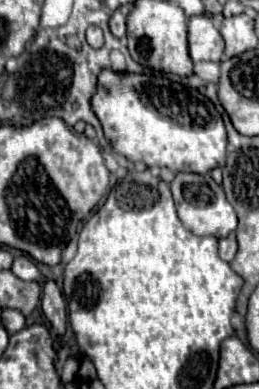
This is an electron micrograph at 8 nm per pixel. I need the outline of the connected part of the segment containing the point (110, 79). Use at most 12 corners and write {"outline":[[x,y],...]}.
{"outline":[[162,73],[98,75],[92,111],[146,167],[226,161],[214,103]]}

